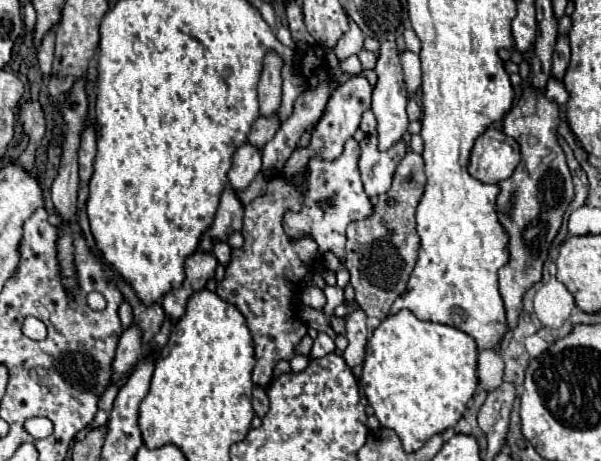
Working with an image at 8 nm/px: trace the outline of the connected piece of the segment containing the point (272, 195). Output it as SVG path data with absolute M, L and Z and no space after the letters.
M297 172L293 178L285 178L283 174L271 174L267 178L267 190L265 194L257 196L251 204L245 206L245 218L243 218L243 248L231 250L231 262L225 266L225 278L217 284L217 296L229 304L233 304L247 320L247 328L255 342L255 368L253 368L253 384L255 386L269 386L273 378L273 368L279 360L291 360L295 356L295 346L301 342L301 338L307 334L307 326L299 318L299 304L297 296L305 288L305 278L321 264L321 254L317 248L317 242L311 234L303 234L299 238L289 238L283 230L283 216L289 212L299 212L303 208L303 184L305 172Z

